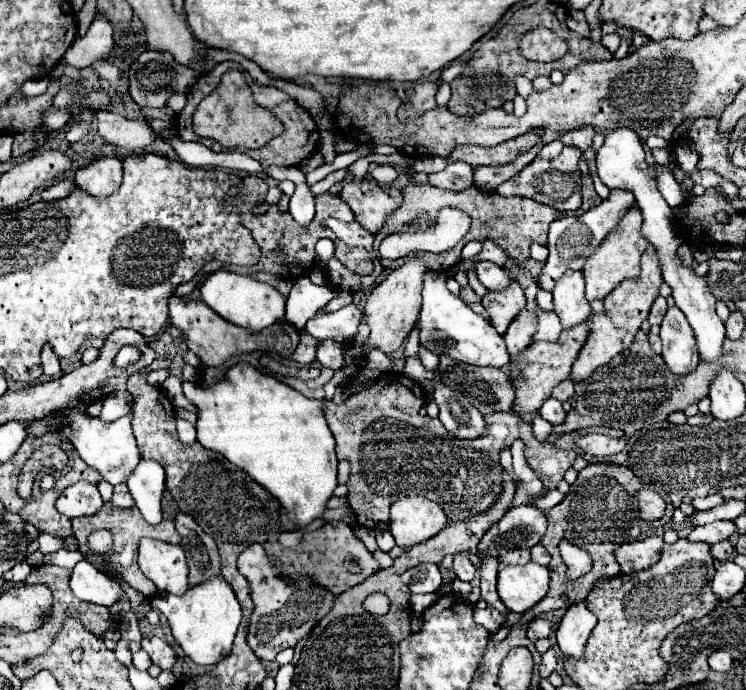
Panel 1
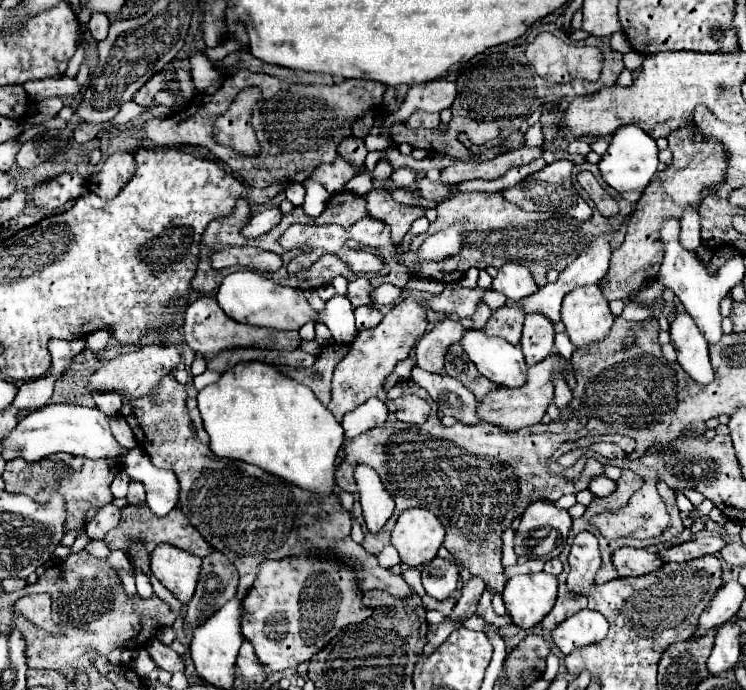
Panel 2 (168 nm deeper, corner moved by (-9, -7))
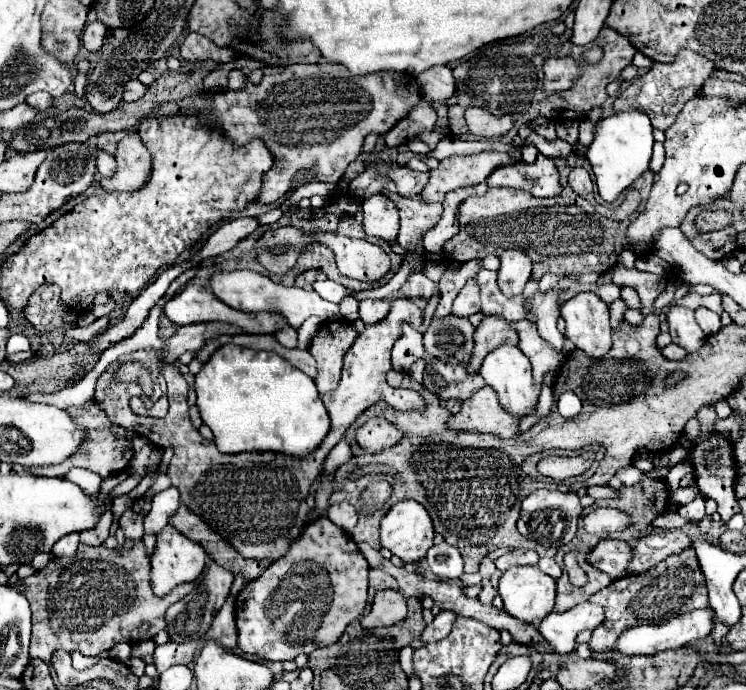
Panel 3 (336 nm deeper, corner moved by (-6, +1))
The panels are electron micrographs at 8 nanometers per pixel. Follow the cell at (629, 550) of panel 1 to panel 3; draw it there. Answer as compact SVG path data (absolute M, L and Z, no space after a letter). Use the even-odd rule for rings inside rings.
M600 540L588 554L586 562L600 572L606 572L612 580L626 576L626 564L630 562L632 548L622 540Z

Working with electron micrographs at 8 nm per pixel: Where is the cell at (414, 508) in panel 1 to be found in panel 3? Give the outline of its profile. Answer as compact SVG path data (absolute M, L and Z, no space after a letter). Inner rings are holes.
M414 500L394 504L380 522L380 542L404 564L422 560L432 542L434 528L426 508Z

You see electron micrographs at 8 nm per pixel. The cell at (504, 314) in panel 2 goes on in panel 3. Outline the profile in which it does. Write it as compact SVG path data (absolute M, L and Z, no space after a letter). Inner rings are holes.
M486 316L482 320L482 324L476 328L474 334L474 350L472 350L472 358L470 364L466 364L466 372L468 374L478 374L482 360L486 358L486 354L490 354L492 350L496 350L502 344L518 344L518 334L512 330L510 322L502 320L500 316Z

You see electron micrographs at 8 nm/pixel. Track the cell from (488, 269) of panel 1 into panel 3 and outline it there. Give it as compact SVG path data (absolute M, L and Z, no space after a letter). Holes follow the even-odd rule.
M506 250L502 256L502 266L498 270L498 286L506 296L518 296L524 290L532 274L532 260L518 250Z

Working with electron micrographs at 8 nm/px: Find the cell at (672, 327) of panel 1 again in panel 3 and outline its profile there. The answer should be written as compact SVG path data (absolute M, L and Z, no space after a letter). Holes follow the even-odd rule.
M676 304L676 306L670 308L670 312L666 314L666 318L668 318L668 332L672 338L672 342L680 344L688 352L696 352L704 344L706 336L700 330L698 322L694 320L694 310L682 308L682 306Z

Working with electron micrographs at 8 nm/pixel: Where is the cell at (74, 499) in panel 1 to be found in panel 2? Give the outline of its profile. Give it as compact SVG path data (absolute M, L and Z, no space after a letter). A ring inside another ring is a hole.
M105 504L105 506L97 508L97 514L85 524L87 536L91 540L103 540L103 536L119 524L119 516L121 516L121 512L115 504Z

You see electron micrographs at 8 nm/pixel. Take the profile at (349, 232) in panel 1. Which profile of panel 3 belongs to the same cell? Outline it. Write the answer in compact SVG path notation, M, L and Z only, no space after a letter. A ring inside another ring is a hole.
M374 194L372 198L364 200L364 230L368 236L378 236L389 244L396 242L400 218L398 208L392 200L388 200L384 194Z

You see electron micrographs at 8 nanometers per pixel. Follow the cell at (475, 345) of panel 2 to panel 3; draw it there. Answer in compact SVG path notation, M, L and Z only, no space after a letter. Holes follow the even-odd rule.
M502 346L496 348L494 352L490 352L490 356L486 356L480 376L486 380L488 386L492 386L498 394L500 406L516 416L516 418L524 418L536 412L538 406L538 396L540 396L540 384L534 382L532 378L532 368L530 368L530 360L524 356L524 352L518 346Z

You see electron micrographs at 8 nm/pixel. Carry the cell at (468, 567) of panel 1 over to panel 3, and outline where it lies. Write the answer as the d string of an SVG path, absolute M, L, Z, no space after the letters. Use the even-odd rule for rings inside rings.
M442 610L442 612L434 618L434 622L424 628L424 632L420 634L420 640L422 640L424 644L426 644L426 642L438 642L438 640L442 640L442 638L450 632L454 620L456 620L454 612Z

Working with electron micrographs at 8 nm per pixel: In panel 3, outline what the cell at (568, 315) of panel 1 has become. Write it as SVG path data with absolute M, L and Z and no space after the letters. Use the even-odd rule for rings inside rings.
M592 292L576 294L562 306L566 320L564 336L590 358L602 358L612 346L612 328L608 304Z

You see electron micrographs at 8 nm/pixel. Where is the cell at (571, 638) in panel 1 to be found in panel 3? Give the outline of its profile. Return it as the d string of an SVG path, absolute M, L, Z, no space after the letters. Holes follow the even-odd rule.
M582 602L572 610L548 614L540 622L538 630L556 648L558 654L570 654L576 646L576 636L586 628L590 630L598 628L602 620L604 620L604 608L600 608L598 604Z

